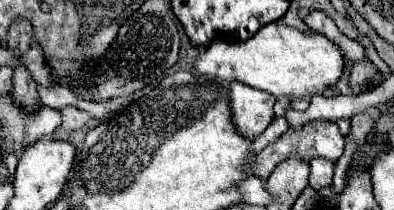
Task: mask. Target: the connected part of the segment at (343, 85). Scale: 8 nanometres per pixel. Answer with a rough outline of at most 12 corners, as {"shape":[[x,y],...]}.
{"shape":[[345,58],[345,68],[337,82],[337,90],[345,96],[357,96],[349,86],[351,60]]}

